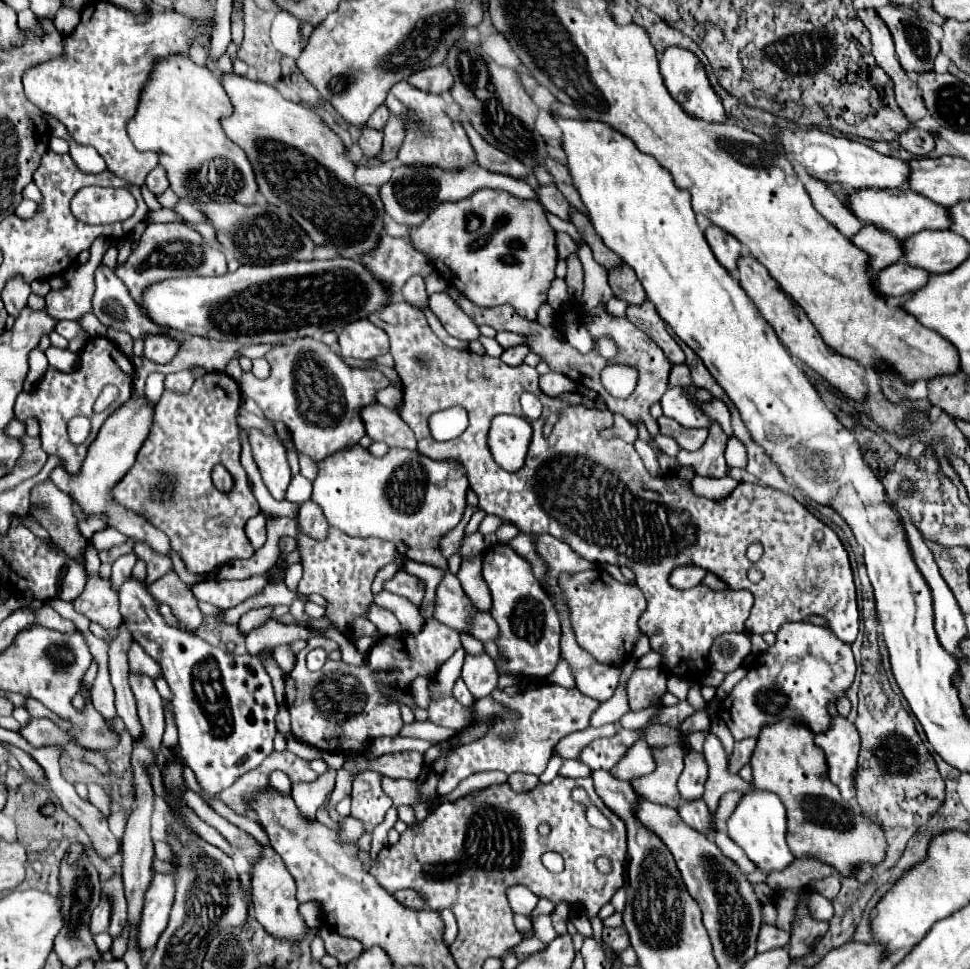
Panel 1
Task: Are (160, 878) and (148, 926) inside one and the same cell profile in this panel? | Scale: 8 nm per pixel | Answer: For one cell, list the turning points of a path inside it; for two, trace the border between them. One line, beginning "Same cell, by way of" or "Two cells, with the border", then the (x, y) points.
Same cell, by way of (163, 903)

